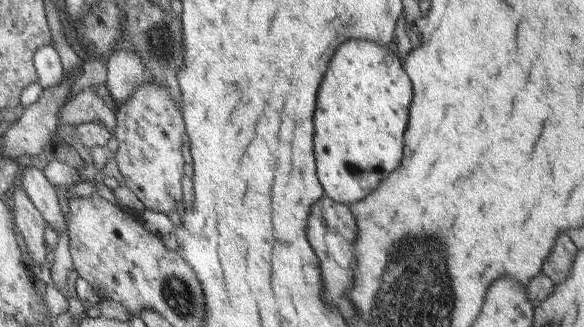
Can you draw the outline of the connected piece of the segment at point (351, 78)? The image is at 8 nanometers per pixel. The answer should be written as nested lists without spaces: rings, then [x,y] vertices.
[[[347,41],[347,45],[339,45],[339,53],[331,57],[331,69],[327,69],[327,77],[323,77],[319,113],[315,113],[315,169],[319,169],[319,181],[323,181],[323,189],[327,189],[331,199],[345,205],[357,202],[399,165],[409,101],[411,83],[388,46],[379,47],[367,41]]]

